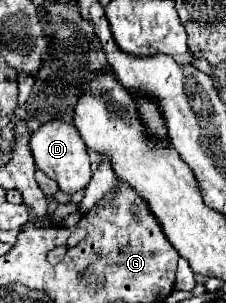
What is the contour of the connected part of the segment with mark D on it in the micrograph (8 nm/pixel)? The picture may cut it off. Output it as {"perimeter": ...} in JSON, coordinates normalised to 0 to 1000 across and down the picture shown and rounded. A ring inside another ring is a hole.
{"perimeter":[[[208,403],[173,429],[155,429],[137,449],[137,508],[155,521],[155,548],[181,554],[226,594],[243,594],[261,627],[288,640],[332,640],[367,627],[403,594],[385,482],[367,475],[341,422],[314,409]]]}

